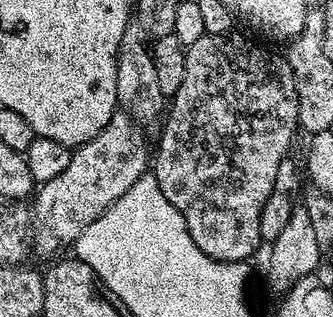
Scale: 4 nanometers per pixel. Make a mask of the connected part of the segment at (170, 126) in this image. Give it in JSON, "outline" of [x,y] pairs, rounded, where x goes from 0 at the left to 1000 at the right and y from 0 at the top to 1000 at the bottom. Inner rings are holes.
{"outline":[[[715,107],[616,110],[595,123],[580,142],[562,145],[556,180],[556,233],[547,268],[514,309],[511,341],[498,356],[498,379],[489,385],[492,432],[480,467],[462,476],[462,555],[486,615],[511,628],[511,640],[547,678],[583,767],[607,795],[643,814],[646,823],[730,823],[748,820],[745,808],[787,773],[781,754],[781,691],[787,653],[799,647],[799,628],[811,628],[811,603],[823,590],[823,565],[835,552],[835,527],[868,492],[865,467],[877,457],[877,416],[895,407],[895,312],[883,274],[883,237],[865,208],[862,177],[814,167],[757,129],[739,129]]]}

